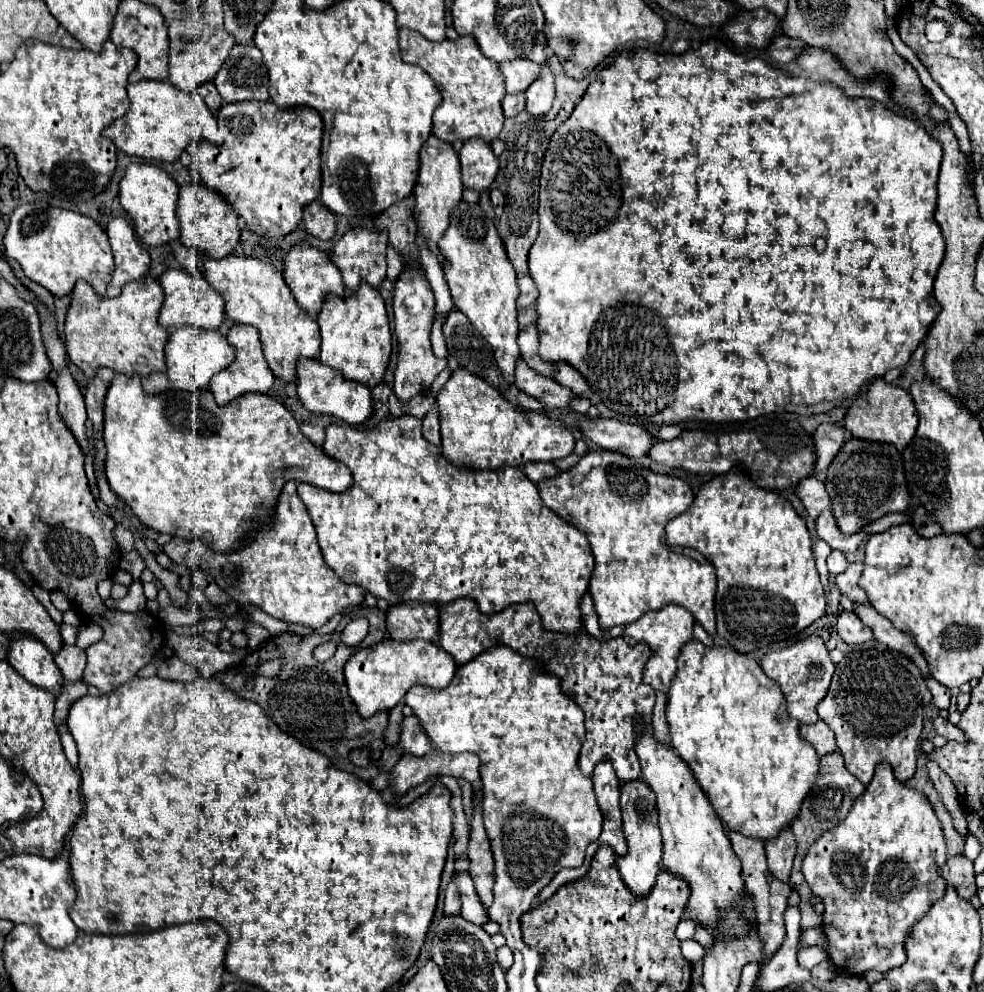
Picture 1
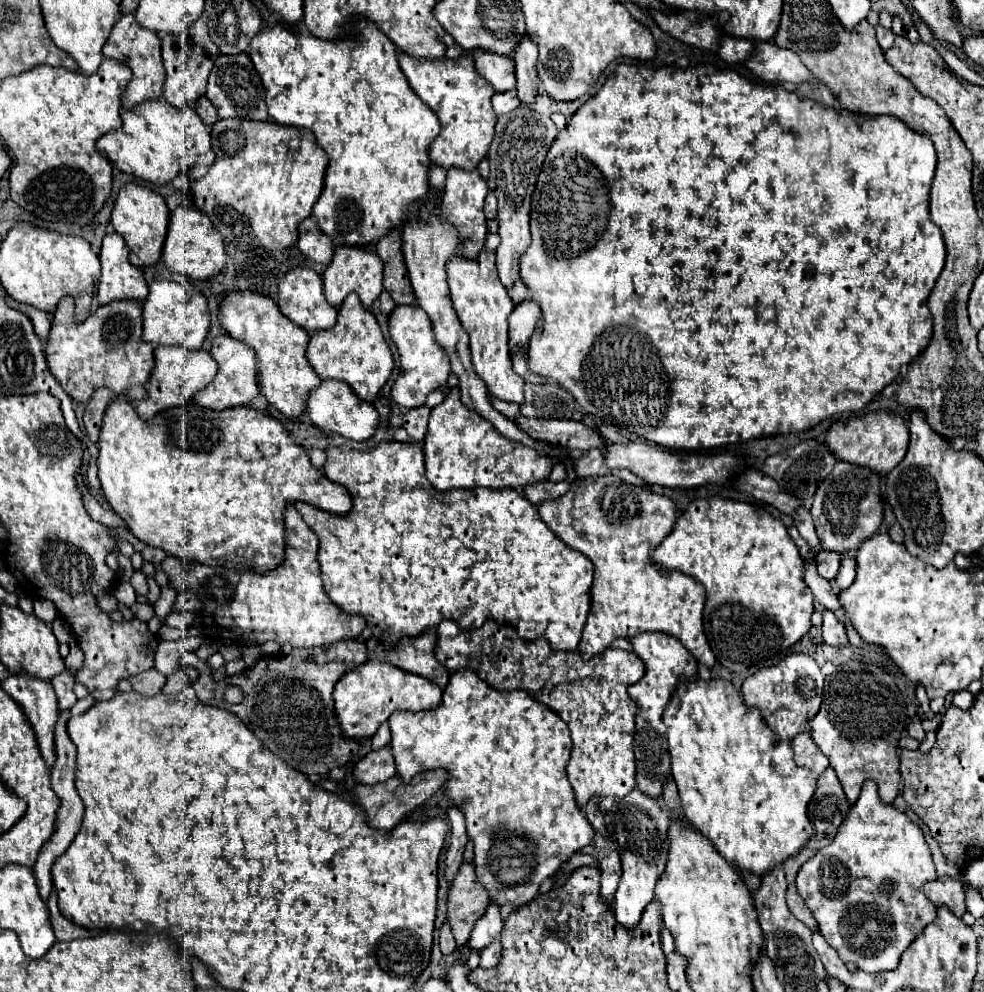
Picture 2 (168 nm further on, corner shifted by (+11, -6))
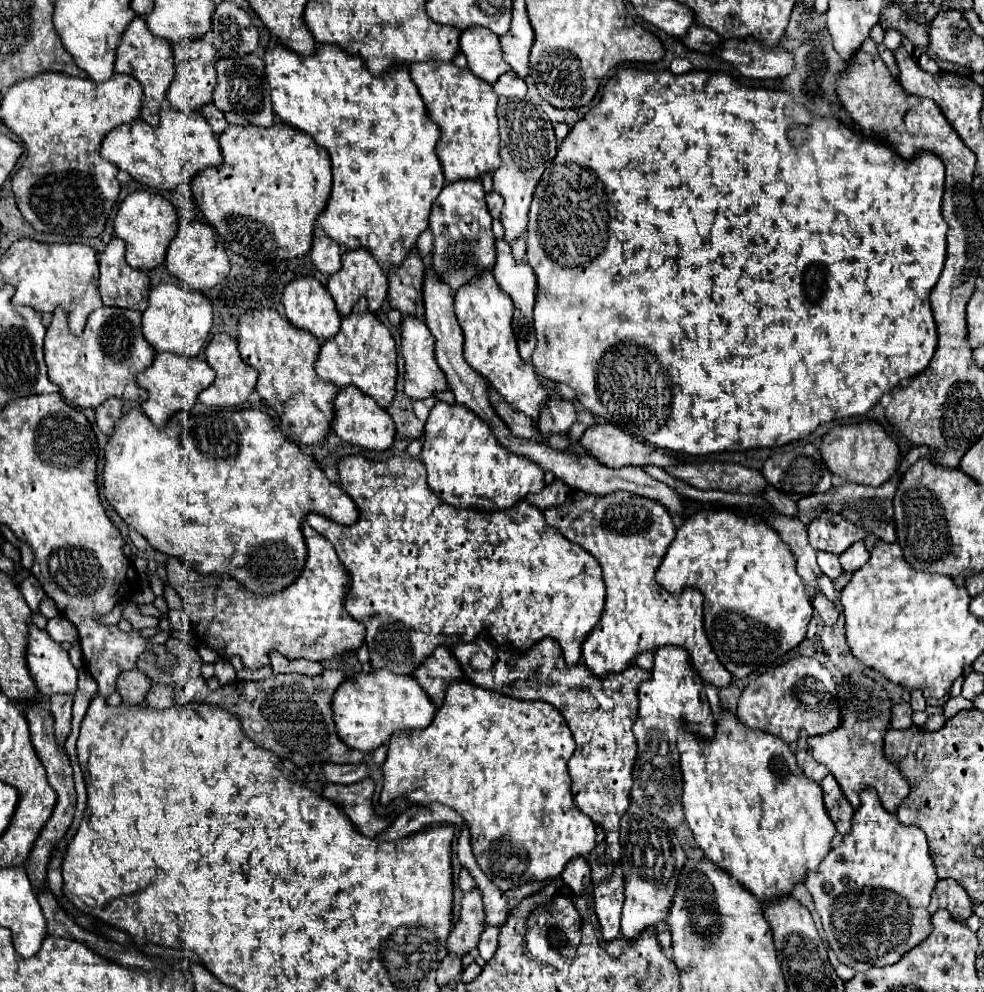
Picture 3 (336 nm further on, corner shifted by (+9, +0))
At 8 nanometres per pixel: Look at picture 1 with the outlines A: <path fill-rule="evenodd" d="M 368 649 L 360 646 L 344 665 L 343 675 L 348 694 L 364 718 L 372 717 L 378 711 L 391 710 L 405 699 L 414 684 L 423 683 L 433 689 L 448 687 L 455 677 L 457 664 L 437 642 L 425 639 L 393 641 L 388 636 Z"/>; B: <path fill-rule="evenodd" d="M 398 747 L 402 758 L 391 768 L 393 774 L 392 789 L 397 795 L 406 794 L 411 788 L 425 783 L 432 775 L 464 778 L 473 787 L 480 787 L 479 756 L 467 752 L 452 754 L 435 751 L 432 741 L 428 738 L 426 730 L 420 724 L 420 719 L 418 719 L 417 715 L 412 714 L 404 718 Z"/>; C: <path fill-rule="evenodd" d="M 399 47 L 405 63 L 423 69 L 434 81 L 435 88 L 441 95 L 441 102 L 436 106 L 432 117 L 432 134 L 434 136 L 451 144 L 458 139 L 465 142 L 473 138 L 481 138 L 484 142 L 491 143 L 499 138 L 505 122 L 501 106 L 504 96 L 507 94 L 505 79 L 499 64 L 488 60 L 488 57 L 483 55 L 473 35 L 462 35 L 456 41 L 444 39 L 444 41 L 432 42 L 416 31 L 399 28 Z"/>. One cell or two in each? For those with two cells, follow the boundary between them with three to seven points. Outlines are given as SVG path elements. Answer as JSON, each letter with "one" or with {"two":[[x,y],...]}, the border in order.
{"A":"one","B":{"two":[[434,751],[421,756],[409,753],[402,755]]},"C":"one"}

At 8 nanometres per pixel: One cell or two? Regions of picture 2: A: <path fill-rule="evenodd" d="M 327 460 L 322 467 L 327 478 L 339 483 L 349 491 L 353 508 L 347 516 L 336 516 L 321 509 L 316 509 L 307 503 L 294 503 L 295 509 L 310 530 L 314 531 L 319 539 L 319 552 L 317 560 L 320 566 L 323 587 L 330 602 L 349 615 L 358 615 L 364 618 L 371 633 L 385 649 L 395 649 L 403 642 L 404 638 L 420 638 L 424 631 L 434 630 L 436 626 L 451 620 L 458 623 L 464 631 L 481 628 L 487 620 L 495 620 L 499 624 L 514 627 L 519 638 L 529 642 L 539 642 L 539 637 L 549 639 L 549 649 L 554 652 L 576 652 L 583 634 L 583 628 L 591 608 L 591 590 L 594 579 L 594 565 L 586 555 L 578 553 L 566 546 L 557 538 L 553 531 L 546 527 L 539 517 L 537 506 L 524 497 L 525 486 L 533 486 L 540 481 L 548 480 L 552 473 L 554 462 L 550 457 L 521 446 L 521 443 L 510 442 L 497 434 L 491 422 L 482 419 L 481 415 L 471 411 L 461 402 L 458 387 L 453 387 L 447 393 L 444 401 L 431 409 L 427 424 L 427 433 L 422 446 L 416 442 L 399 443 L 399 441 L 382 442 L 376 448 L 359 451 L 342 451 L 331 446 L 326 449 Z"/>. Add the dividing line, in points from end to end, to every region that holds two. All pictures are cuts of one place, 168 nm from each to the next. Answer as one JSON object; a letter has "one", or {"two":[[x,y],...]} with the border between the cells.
{"A":{"two":[[422,446],[425,477],[435,491],[478,487],[510,487],[522,491]]}}

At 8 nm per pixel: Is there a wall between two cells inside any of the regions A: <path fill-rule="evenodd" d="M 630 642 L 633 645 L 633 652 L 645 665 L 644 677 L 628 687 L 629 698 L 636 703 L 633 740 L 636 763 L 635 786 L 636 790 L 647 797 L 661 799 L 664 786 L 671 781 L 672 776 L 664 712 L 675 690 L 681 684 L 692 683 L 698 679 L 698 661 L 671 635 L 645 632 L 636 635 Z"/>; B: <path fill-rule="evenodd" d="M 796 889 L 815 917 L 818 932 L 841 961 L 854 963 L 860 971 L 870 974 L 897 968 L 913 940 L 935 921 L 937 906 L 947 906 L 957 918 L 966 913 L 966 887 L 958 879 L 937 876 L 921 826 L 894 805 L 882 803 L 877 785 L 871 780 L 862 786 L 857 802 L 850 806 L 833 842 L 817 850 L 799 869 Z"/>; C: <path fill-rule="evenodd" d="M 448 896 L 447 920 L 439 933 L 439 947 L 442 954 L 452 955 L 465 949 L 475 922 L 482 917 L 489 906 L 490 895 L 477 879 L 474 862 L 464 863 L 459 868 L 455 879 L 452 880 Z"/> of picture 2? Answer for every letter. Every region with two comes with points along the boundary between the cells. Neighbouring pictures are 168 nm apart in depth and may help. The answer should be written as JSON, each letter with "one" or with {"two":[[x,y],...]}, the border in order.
{"A":"one","B":{"two":[[938,877],[929,880],[923,886],[925,896],[936,906]]},"C":{"two":[[447,919],[453,940],[459,949]]}}

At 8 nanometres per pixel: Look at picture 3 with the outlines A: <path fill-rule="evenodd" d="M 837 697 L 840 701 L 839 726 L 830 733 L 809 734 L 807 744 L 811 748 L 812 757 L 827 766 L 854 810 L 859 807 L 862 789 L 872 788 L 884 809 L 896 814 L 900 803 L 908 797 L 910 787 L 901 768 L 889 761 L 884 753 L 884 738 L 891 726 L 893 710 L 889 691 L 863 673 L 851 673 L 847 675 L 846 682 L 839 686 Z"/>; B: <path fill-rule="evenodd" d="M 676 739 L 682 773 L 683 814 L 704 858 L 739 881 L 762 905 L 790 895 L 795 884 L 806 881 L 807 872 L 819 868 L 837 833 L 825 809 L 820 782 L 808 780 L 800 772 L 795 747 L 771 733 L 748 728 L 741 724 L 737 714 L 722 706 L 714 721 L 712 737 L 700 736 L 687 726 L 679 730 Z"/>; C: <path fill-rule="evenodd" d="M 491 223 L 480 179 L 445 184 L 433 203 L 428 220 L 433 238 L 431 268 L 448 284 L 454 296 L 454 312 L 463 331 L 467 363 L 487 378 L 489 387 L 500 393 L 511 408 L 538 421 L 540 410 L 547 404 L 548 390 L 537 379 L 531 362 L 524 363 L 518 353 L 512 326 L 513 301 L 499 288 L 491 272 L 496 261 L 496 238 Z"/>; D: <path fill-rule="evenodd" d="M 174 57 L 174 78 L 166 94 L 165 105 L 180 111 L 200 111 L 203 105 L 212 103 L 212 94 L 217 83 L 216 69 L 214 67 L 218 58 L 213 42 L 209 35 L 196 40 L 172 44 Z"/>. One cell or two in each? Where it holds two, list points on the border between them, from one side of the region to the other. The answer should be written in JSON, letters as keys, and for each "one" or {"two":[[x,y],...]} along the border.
{"A":"one","B":"one","C":{"two":[[490,271],[484,270],[464,284],[453,295]]},"D":"one"}

